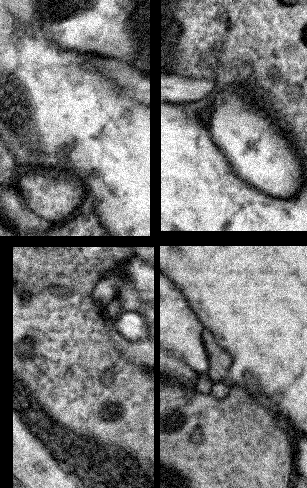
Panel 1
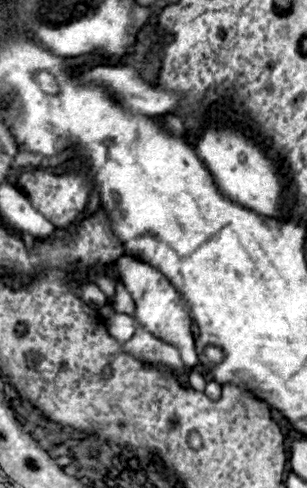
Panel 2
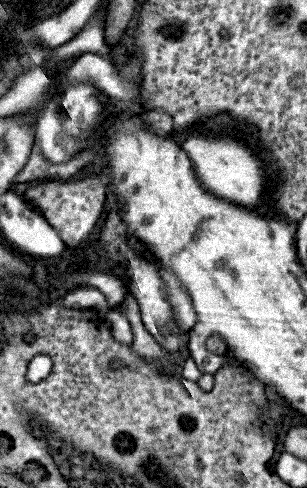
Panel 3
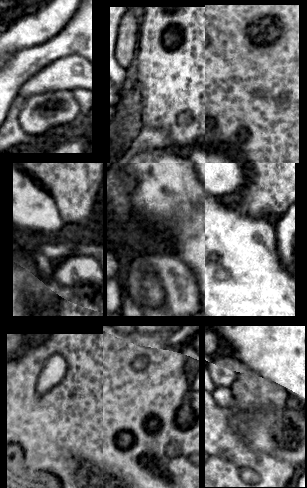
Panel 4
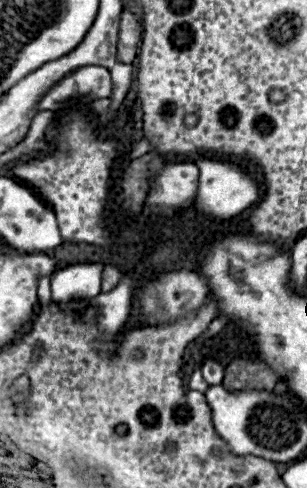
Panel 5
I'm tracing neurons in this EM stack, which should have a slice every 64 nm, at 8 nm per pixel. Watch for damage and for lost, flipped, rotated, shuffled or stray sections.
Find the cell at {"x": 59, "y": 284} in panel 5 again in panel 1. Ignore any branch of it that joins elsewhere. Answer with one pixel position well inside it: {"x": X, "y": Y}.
{"x": 105, "y": 294}

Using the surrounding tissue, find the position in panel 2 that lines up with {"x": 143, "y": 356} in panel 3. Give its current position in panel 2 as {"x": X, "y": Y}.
{"x": 141, "y": 345}

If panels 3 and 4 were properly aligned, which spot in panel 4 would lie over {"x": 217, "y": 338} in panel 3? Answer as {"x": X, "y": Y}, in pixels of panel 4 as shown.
{"x": 210, "y": 339}

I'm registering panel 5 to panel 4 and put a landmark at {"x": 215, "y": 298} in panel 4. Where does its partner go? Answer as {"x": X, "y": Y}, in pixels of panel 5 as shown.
{"x": 236, "y": 313}

